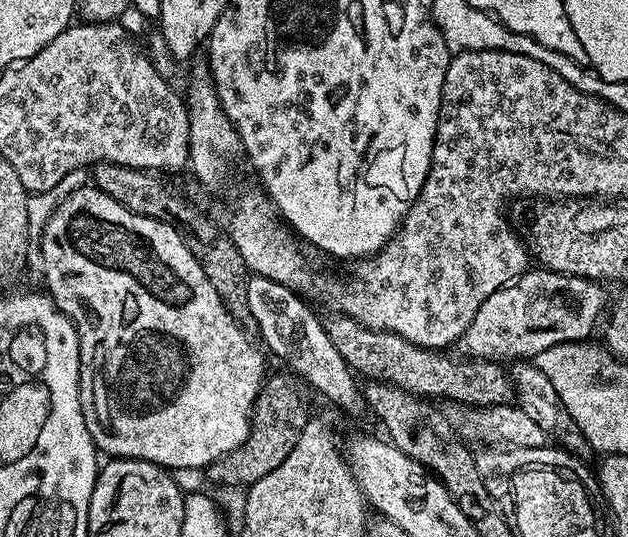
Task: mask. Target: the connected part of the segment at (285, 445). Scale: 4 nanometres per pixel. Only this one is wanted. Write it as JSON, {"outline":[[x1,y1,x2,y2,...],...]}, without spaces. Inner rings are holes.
{"outline":[[278,374,275,378,270,376,265,379,250,416,250,431,244,444,205,467,204,474,209,481,211,478,212,481,219,482,219,487,222,488,248,488,260,480,260,476,268,476,272,468,280,468,280,464,284,464,288,452,296,448,296,440,300,440,308,421,306,402,302,399,301,392,294,387,295,379,290,378]]}

